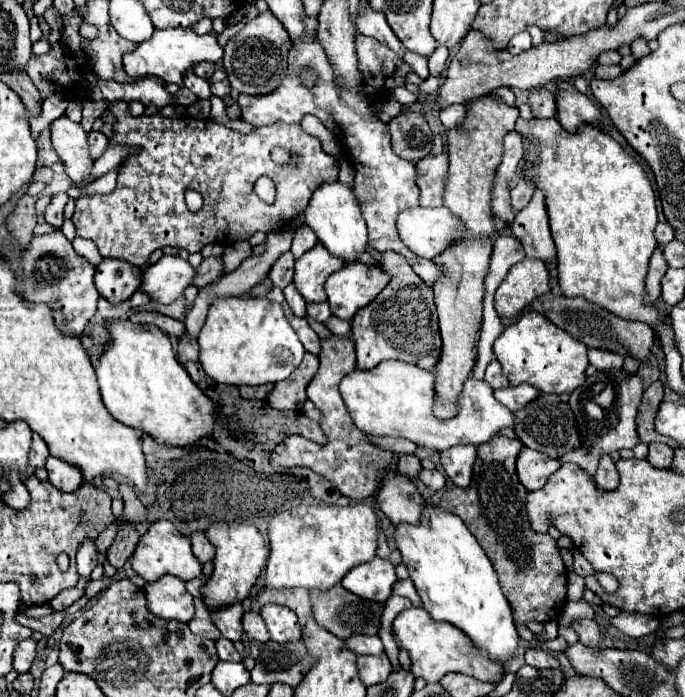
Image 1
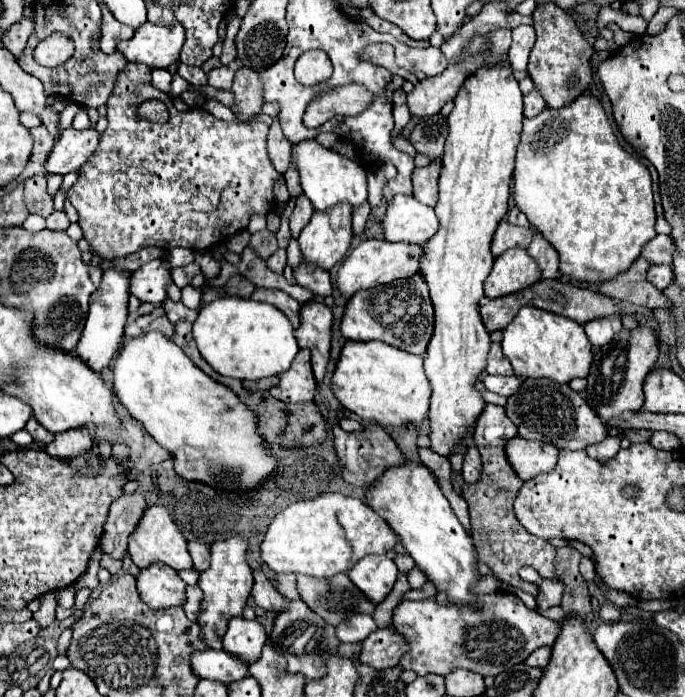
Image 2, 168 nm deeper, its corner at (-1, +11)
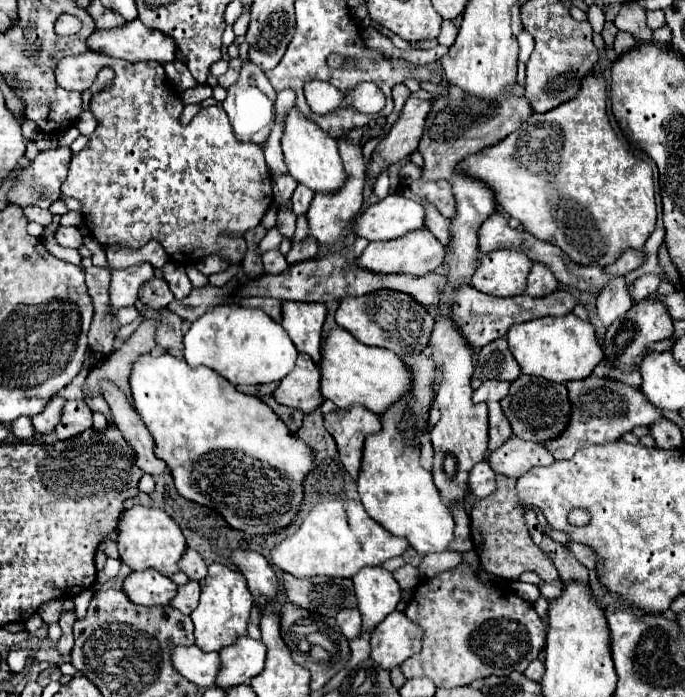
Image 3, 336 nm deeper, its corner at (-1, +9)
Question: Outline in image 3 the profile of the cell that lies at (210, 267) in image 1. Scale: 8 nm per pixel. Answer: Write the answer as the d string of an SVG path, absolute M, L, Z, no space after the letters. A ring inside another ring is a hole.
M175 262L165 264L163 274L165 274L165 280L177 300L183 300L191 292L191 282L189 282L185 268L181 264L175 264Z

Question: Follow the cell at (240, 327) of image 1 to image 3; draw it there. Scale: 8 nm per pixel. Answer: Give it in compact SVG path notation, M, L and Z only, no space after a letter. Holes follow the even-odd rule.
M237 304L213 306L213 310L207 310L185 332L187 364L213 368L233 386L279 382L293 370L295 358L297 348L285 328L257 308L243 308Z

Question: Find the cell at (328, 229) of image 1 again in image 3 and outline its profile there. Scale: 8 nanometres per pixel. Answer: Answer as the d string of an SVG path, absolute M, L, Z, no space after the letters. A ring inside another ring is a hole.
M291 108L285 120L285 134L281 140L285 164L289 168L289 174L303 186L311 188L317 194L335 194L339 188L347 182L347 172L343 168L337 140L333 140L329 134L325 134L315 122L303 118L297 108Z

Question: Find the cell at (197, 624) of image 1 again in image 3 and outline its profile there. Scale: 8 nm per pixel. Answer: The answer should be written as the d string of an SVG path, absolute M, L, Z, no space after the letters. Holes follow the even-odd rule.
M187 582L179 586L177 596L171 600L171 606L183 614L191 614L199 602L199 582Z

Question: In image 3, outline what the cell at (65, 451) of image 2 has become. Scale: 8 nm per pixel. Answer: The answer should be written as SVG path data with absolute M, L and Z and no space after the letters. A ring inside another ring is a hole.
M67 400L63 406L63 414L61 414L61 422L57 424L57 428L43 436L45 444L55 444L57 440L69 440L85 430L89 430L93 426L91 422L91 410L85 404L85 400Z

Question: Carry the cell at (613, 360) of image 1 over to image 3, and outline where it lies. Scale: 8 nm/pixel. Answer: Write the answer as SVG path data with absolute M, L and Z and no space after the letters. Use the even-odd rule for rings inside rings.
M623 276L615 278L609 286L605 286L605 290L601 290L601 294L597 298L597 314L605 328L611 326L617 318L623 318L631 306L633 306L633 302L625 288Z

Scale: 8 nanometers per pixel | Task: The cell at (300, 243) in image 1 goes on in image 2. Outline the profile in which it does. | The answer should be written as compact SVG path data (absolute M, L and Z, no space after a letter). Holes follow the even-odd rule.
M305 194L297 196L297 200L295 200L295 210L293 210L291 218L289 218L289 228L291 228L293 238L299 236L299 232L303 230L303 226L311 220L313 212L315 212L315 208L313 208L311 200L309 200Z

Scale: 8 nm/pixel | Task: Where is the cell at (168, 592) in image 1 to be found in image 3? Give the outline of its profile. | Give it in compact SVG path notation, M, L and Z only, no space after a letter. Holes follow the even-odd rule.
M147 568L143 572L131 572L123 582L123 590L135 604L165 606L175 598L177 584L161 572Z

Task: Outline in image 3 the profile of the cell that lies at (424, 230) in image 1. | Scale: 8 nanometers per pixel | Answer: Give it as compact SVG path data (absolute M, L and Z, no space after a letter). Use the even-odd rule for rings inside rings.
M395 192L355 220L355 234L367 240L395 240L421 228L425 228L423 204Z

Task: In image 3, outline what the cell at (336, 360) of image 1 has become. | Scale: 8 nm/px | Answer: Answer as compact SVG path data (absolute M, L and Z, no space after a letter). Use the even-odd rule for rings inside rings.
M283 302L281 326L289 332L295 348L307 352L315 364L321 360L321 330L327 308L321 302Z

